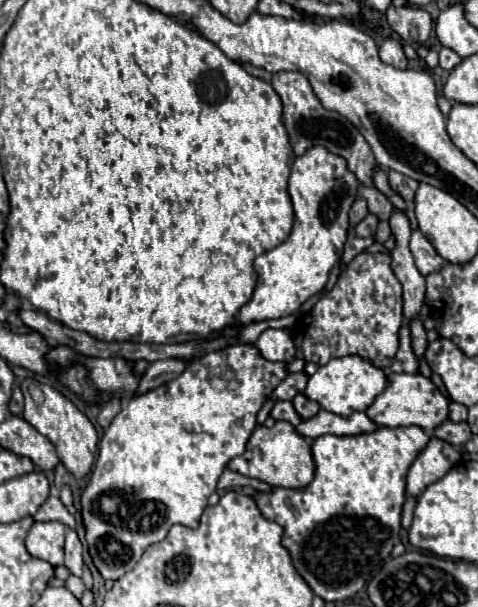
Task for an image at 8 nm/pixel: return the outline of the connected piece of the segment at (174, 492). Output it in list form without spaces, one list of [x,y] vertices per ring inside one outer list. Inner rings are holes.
[[[231,344],[231,346],[225,346],[221,350],[207,352],[201,358],[195,358],[191,362],[191,366],[187,366],[187,370],[181,376],[177,376],[175,380],[171,380],[171,382],[167,382],[167,384],[163,384],[155,390],[149,390],[145,394],[135,394],[129,400],[129,404],[113,418],[113,422],[109,424],[109,428],[105,430],[105,434],[99,442],[99,458],[97,458],[95,468],[91,472],[89,484],[87,484],[87,488],[83,490],[83,496],[81,496],[81,514],[83,514],[83,522],[85,522],[85,538],[87,538],[87,544],[89,544],[89,554],[93,558],[93,564],[97,566],[97,570],[101,572],[101,576],[105,580],[117,580],[127,570],[133,570],[133,566],[141,558],[143,550],[149,544],[161,542],[167,536],[167,532],[173,524],[185,524],[185,526],[191,526],[191,528],[199,526],[199,518],[201,518],[201,514],[207,506],[207,498],[217,490],[217,480],[219,480],[221,472],[225,470],[225,466],[231,458],[243,454],[245,444],[247,444],[251,432],[257,426],[257,412],[261,410],[261,406],[269,398],[269,394],[277,388],[277,384],[281,380],[285,380],[287,374],[289,372],[287,372],[285,362],[267,362],[253,344]]]

